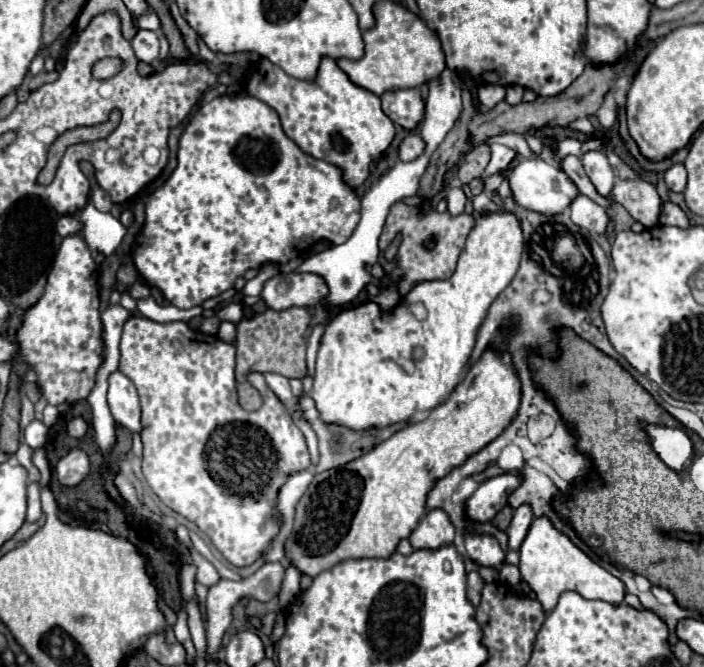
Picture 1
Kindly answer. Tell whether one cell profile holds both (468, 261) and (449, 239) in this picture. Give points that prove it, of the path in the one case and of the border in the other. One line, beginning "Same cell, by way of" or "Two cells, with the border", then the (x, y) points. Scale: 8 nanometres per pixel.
Two cells, with the border (400, 295), (407, 294), (417, 282), (445, 281), (454, 274), (456, 263), (463, 248), (466, 246), (467, 236), (475, 225), (473, 215)

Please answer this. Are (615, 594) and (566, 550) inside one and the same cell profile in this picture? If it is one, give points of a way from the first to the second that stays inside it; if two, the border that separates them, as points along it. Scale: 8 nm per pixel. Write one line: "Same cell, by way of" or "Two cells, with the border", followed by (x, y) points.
Same cell, by way of (588, 576)

